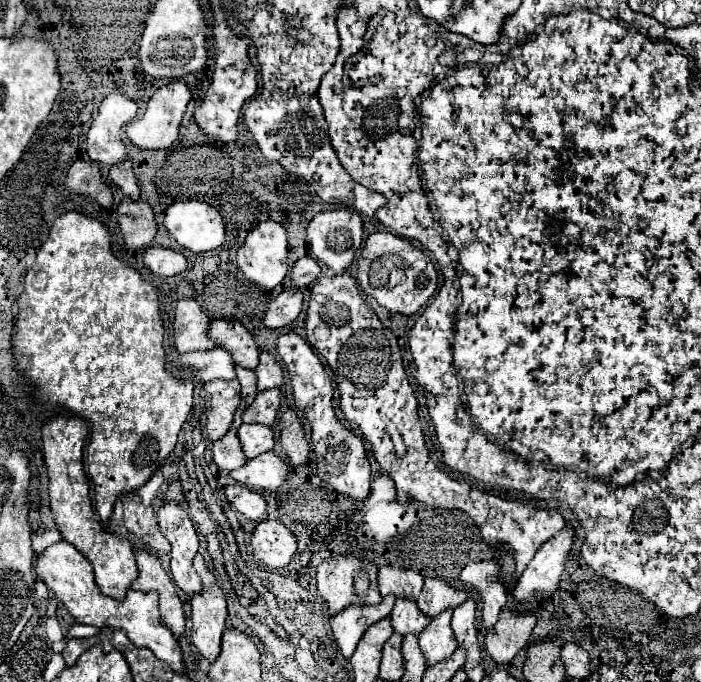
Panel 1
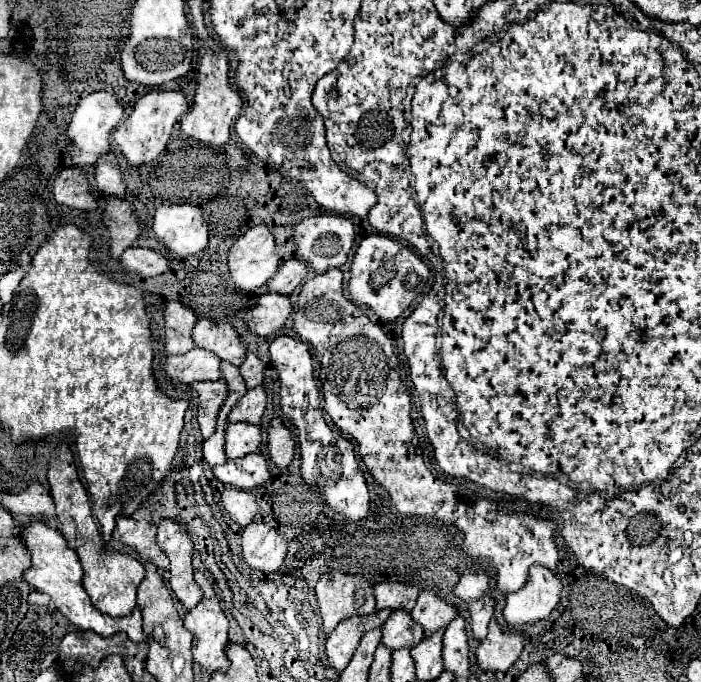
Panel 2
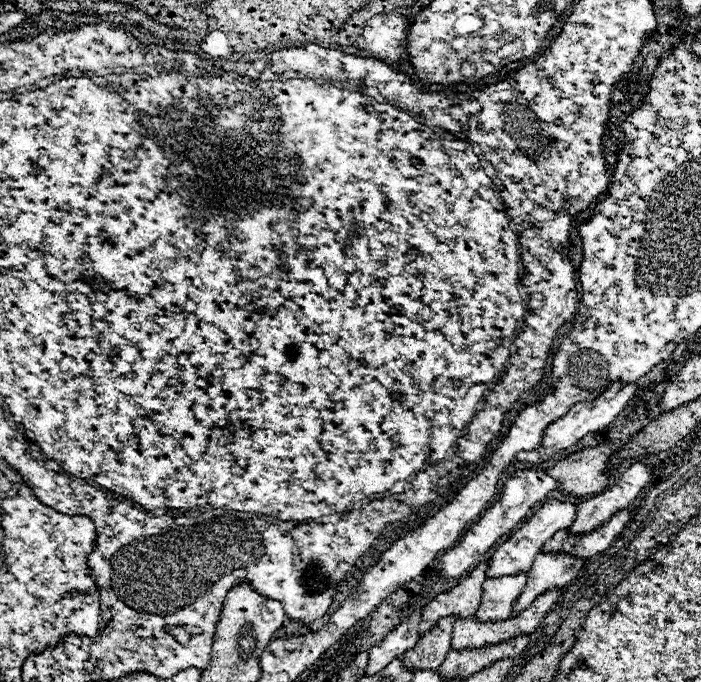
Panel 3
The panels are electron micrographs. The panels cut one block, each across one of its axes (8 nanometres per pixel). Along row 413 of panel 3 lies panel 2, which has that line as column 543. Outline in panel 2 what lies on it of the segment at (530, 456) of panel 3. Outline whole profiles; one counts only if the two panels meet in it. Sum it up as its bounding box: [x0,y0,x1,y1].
[502,566,562,624]

